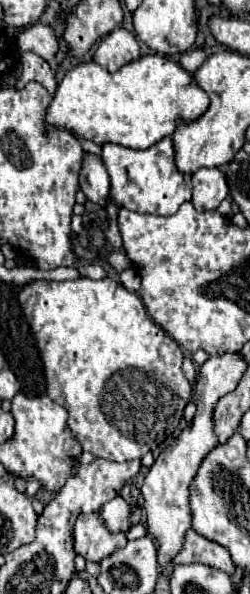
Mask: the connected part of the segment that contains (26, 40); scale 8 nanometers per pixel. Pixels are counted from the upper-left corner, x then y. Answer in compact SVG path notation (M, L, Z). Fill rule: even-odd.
M35 24L17 36L17 48L19 52L35 52L43 60L51 60L59 52L59 40L51 26Z

